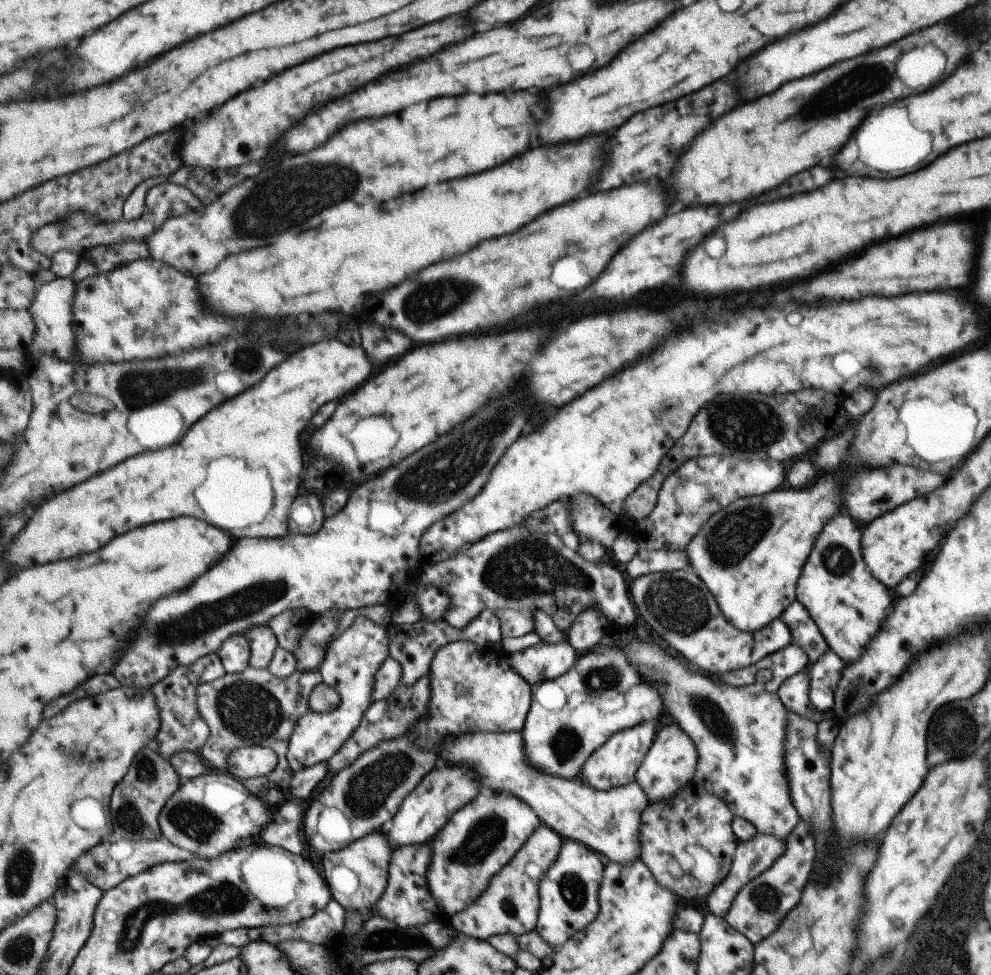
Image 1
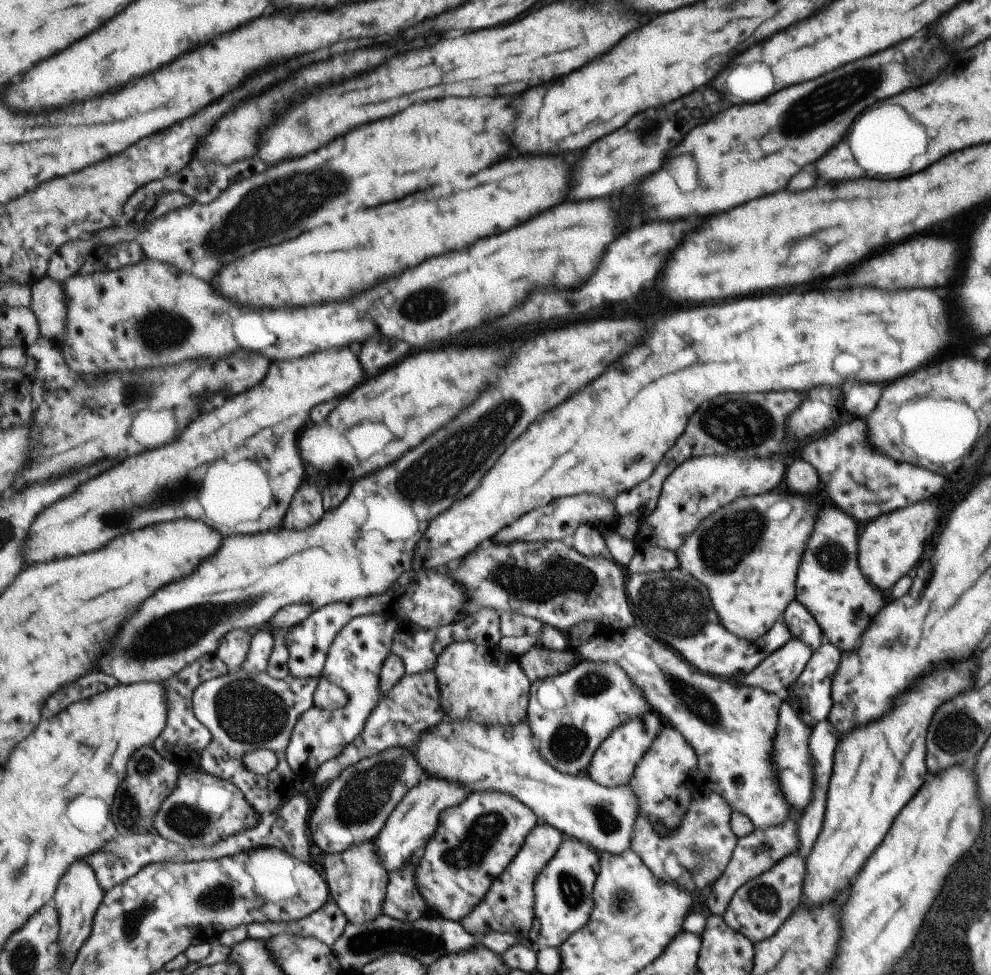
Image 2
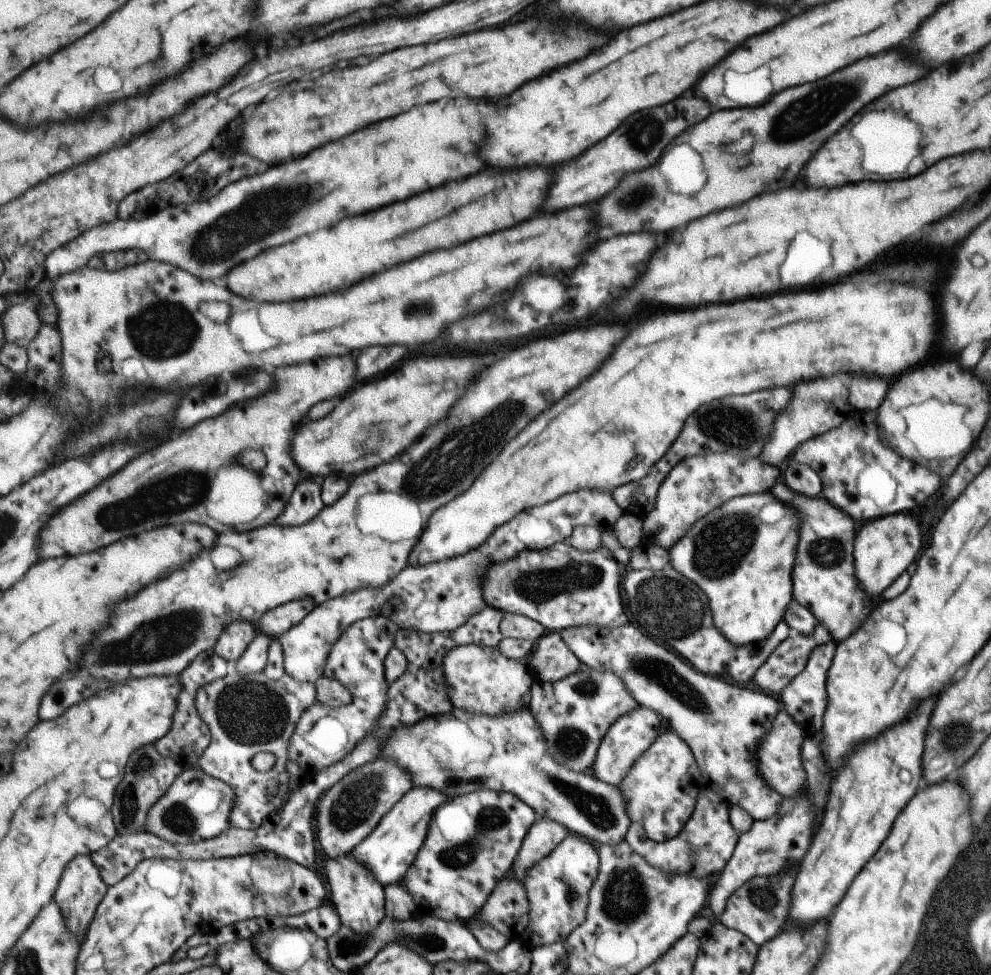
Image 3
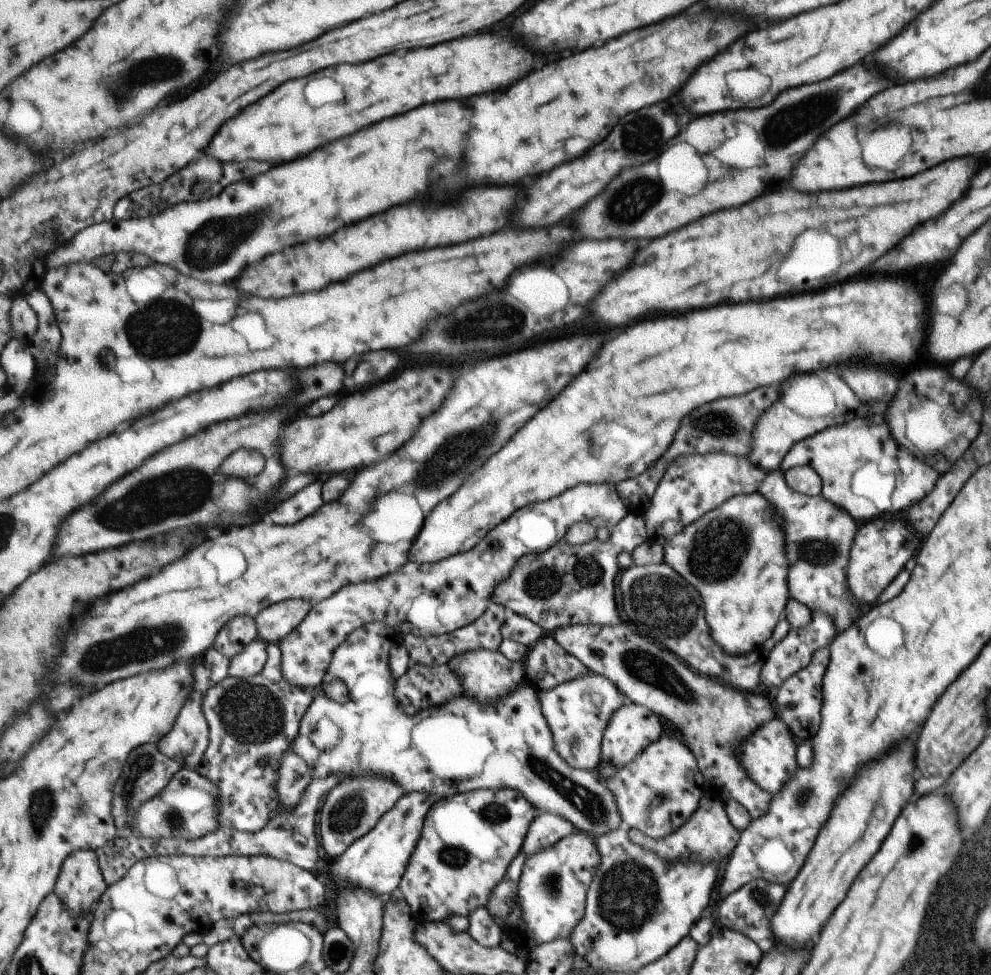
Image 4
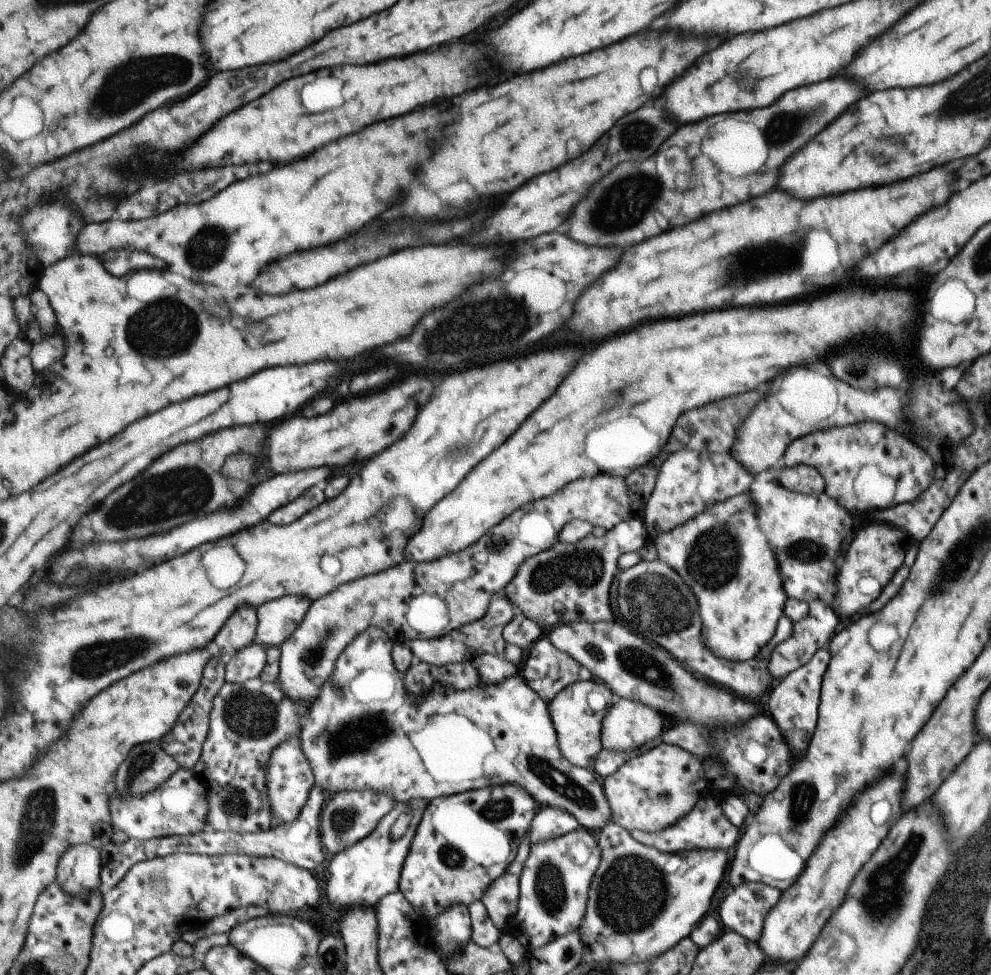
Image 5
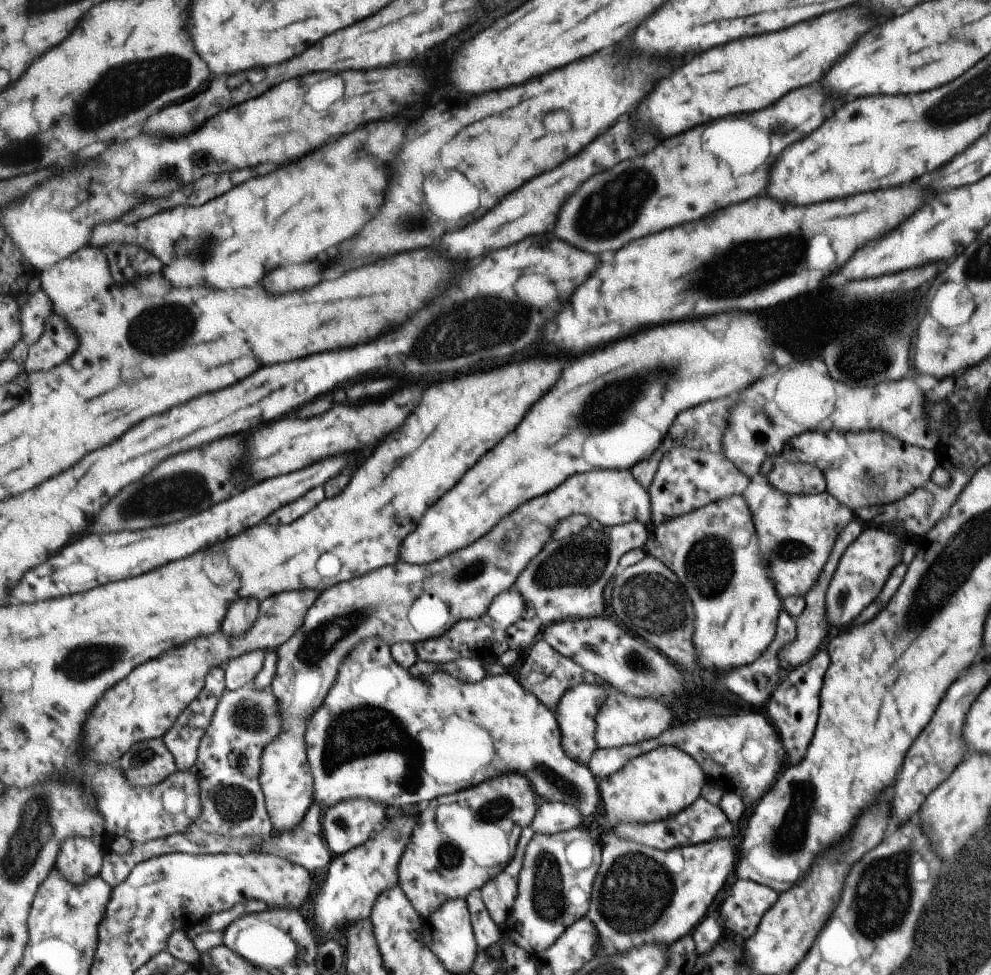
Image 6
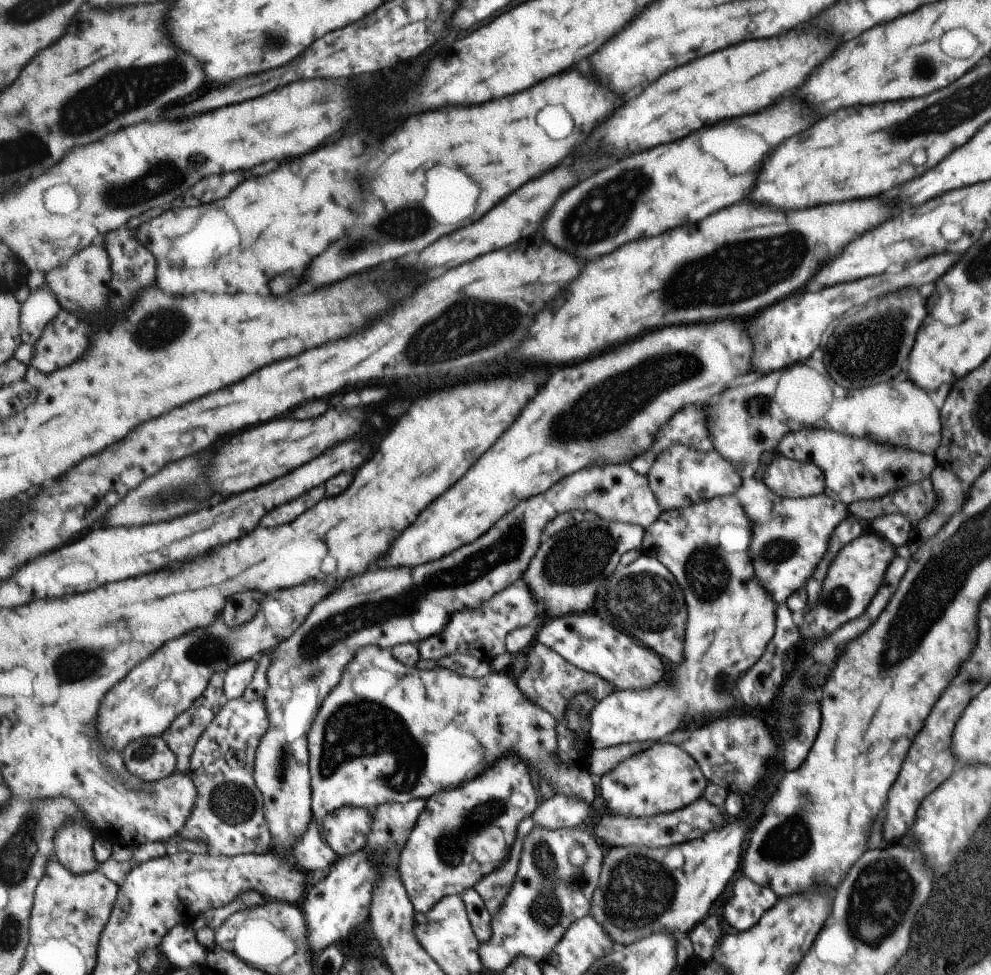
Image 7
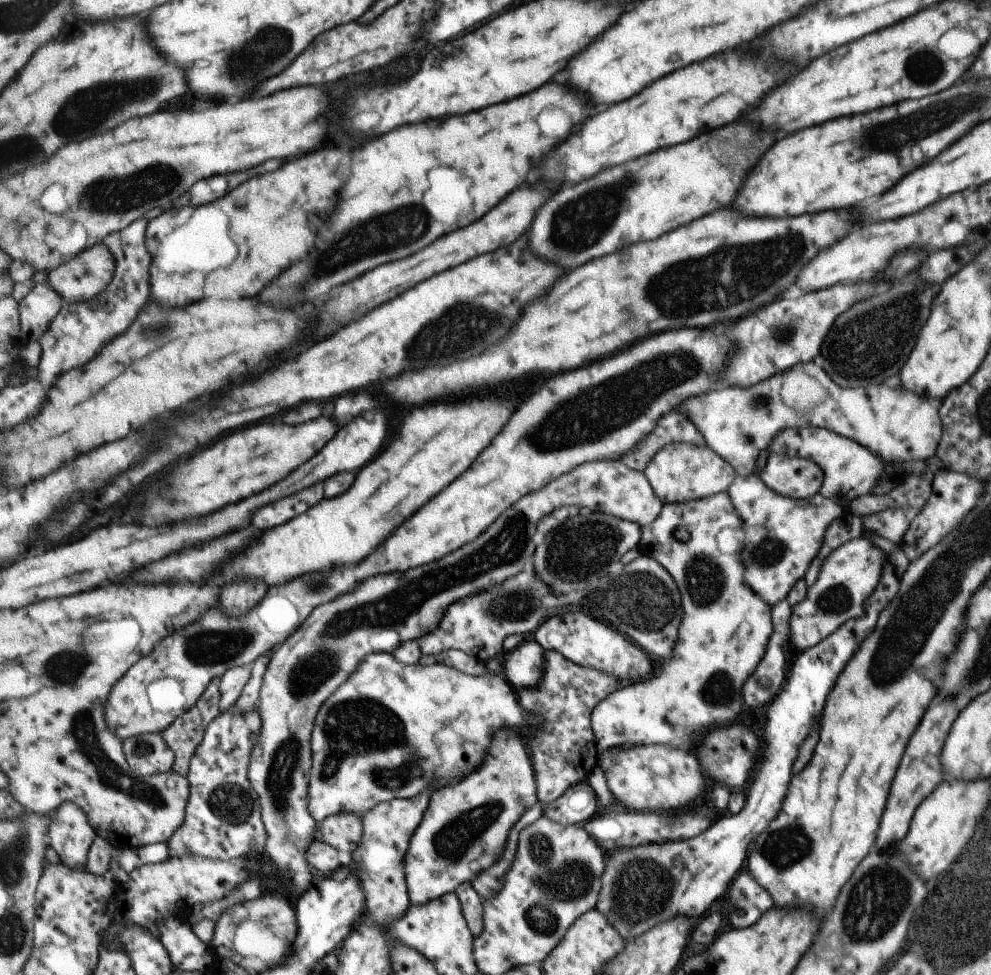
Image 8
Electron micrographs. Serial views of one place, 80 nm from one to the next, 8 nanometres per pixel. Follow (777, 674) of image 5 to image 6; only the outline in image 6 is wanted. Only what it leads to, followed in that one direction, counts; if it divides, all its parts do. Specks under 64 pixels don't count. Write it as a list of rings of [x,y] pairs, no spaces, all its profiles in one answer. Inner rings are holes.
[[[851,519],[844,527],[839,531],[836,536],[833,548],[828,556],[827,562],[824,564],[816,583],[812,586],[812,589],[804,596],[804,609],[797,617],[794,624],[796,626],[796,635],[793,640],[789,641],[787,645],[781,647],[778,650],[778,666],[779,668],[795,668],[800,664],[807,663],[808,660],[816,653],[815,650],[819,648],[819,644],[823,642],[823,638],[827,636],[828,622],[826,621],[825,614],[825,595],[827,585],[833,576],[835,567],[839,562],[839,557],[843,554],[843,551],[861,534],[861,526],[857,520]]]

